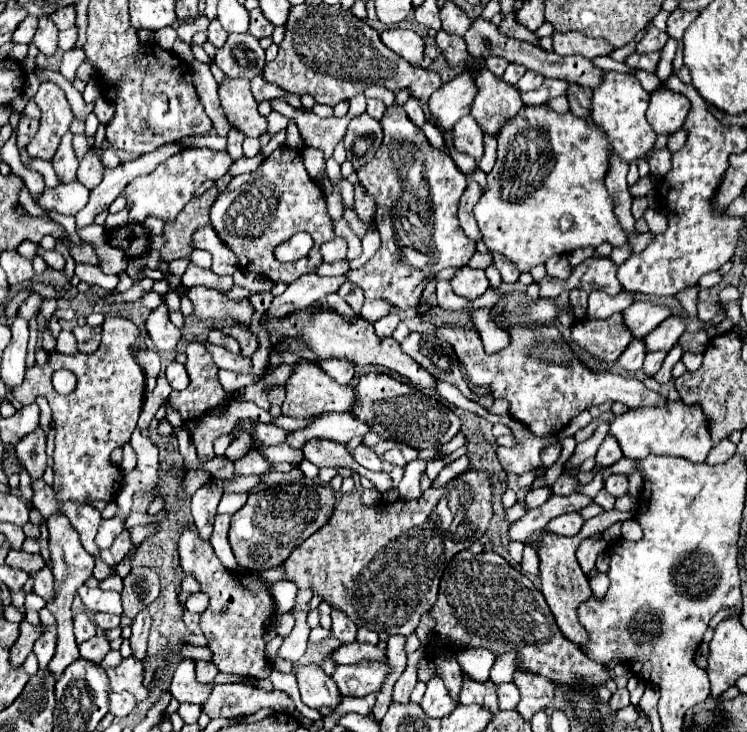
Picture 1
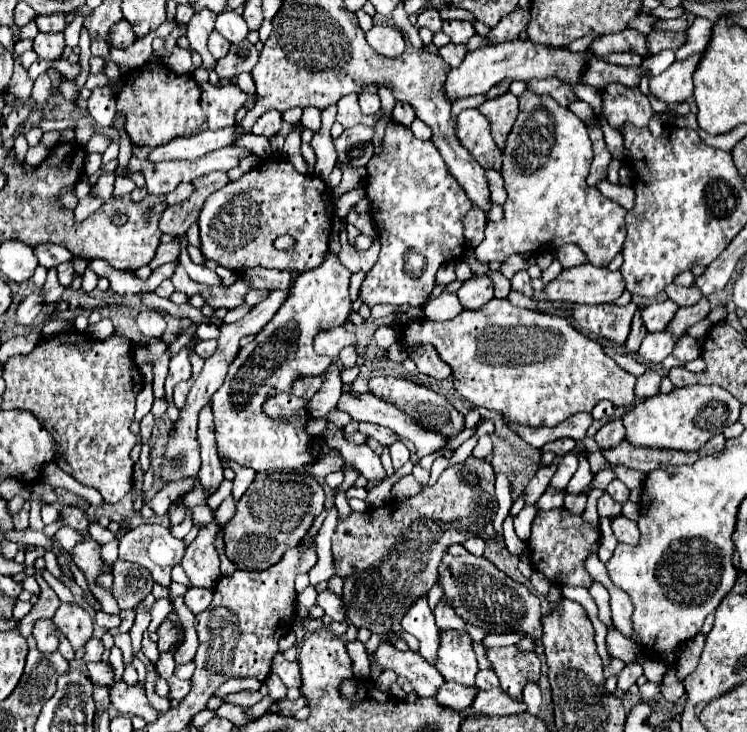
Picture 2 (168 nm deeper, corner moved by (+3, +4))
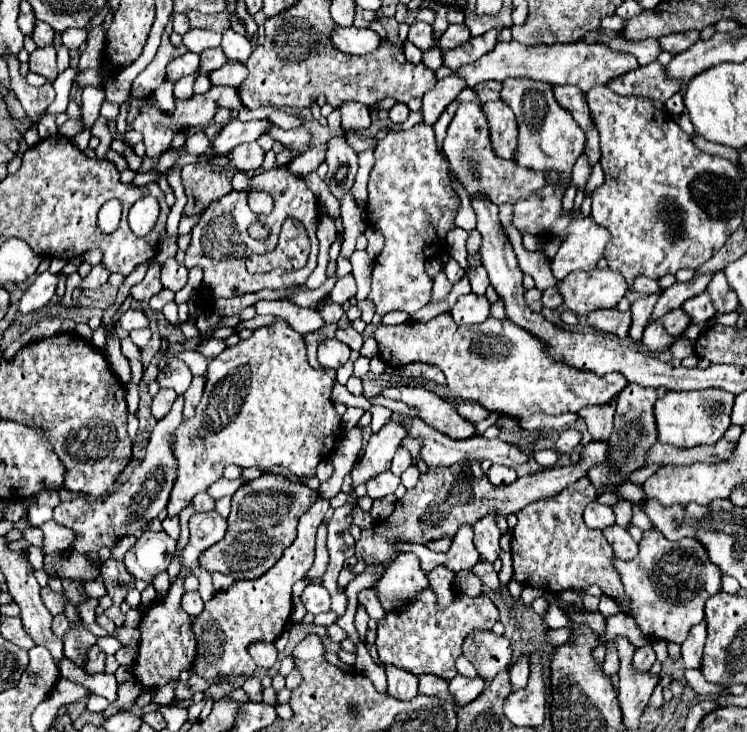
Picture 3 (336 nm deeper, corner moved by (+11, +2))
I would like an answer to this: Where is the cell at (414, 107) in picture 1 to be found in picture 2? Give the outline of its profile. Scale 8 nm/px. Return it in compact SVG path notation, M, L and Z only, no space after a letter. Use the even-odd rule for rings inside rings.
M397 102L395 108L393 108L393 118L395 118L397 122L401 122L401 124L411 126L411 122L415 120L415 112L413 112L413 108L411 108L409 104L401 104L401 102Z

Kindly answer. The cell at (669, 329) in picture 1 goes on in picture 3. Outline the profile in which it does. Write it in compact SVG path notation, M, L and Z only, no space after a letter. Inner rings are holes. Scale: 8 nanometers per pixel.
M701 292L699 296L689 298L683 304L683 310L689 314L689 318L693 322L707 322L707 320L711 320L715 316L715 308L713 308L709 292Z

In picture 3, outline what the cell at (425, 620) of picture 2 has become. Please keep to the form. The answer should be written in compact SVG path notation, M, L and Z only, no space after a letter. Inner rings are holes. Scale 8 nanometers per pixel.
M399 554L397 562L389 564L383 578L375 584L377 596L383 608L401 606L401 602L409 602L417 590L425 590L429 586L427 576L419 566L419 558L415 554Z

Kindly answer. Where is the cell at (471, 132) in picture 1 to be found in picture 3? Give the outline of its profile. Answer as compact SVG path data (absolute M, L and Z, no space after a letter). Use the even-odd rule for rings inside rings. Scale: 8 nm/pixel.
M461 102L445 136L443 144L443 156L449 160L449 170L451 174L457 176L457 180L463 184L467 190L469 198L475 194L483 194L487 200L493 204L515 204L519 200L529 198L535 190L553 184L559 184L559 174L555 170L551 172L533 172L517 162L503 160L493 152L491 138L489 138L489 126L485 112L481 110L479 102Z

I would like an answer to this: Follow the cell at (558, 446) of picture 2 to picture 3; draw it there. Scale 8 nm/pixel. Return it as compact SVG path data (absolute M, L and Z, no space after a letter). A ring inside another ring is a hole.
M565 428L555 444L555 450L559 454L571 454L579 446L579 442L581 442L581 434L575 428Z

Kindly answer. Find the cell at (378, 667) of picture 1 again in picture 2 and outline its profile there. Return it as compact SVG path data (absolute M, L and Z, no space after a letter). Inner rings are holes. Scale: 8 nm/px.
M381 644L375 650L373 660L381 670L391 670L397 676L407 678L415 694L419 694L421 698L433 696L433 692L437 692L437 688L443 684L443 676L419 652L401 652L391 644Z

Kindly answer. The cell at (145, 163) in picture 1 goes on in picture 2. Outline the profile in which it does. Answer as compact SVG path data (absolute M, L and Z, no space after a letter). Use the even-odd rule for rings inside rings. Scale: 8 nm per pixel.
M225 128L225 130L205 130L193 136L185 138L173 138L167 144L161 144L151 150L149 160L151 162L163 162L163 160L195 160L203 156L209 150L217 150L223 146L233 144L235 140L235 128Z

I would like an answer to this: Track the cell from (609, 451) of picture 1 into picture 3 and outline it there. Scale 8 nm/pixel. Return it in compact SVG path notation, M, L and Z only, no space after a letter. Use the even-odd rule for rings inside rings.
M607 402L603 406L585 406L583 410L577 412L577 416L585 420L593 440L603 440L611 434L613 414L615 414L615 402Z

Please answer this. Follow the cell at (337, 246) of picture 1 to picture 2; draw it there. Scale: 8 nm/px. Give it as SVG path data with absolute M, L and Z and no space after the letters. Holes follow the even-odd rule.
M329 252L321 266L303 272L295 280L277 316L273 316L273 320L255 336L255 340L239 350L237 358L229 366L223 386L211 400L219 456L227 456L241 466L253 468L255 472L297 470L313 462L309 448L315 444L315 440L303 430L305 420L271 420L261 406L265 404L273 386L277 388L277 394L289 392L291 382L297 376L323 374L329 368L331 358L319 356L314 350L313 341L317 332L345 324L345 318L351 312L351 298L347 290L349 276L351 272L339 262L339 256Z

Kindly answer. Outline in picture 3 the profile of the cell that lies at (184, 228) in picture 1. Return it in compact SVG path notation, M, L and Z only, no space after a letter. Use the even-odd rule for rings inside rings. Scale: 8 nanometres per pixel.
M211 156L209 162L217 170L209 170L199 164L187 164L183 168L183 186L187 194L187 206L183 210L183 216L203 212L209 202L215 202L233 190L231 178L235 176L237 168L225 156Z

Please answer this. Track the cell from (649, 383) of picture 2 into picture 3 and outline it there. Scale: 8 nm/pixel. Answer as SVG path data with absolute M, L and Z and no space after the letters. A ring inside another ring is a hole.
M629 384L617 398L617 412L615 412L615 420L613 420L613 432L611 436L605 440L607 442L607 460L601 464L589 468L587 478L591 480L591 484L595 486L595 494L601 496L601 488L603 486L623 486L629 482L629 474L647 466L647 452L649 448L657 442L657 424L655 424L655 408L657 402L657 394L655 390L637 386L637 384Z

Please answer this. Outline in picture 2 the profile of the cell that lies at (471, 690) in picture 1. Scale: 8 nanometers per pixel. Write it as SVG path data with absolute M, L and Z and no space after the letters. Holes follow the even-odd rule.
M459 630L441 632L441 648L435 668L445 680L453 680L461 686L475 686L475 676L479 672L477 658L471 646L471 636Z

